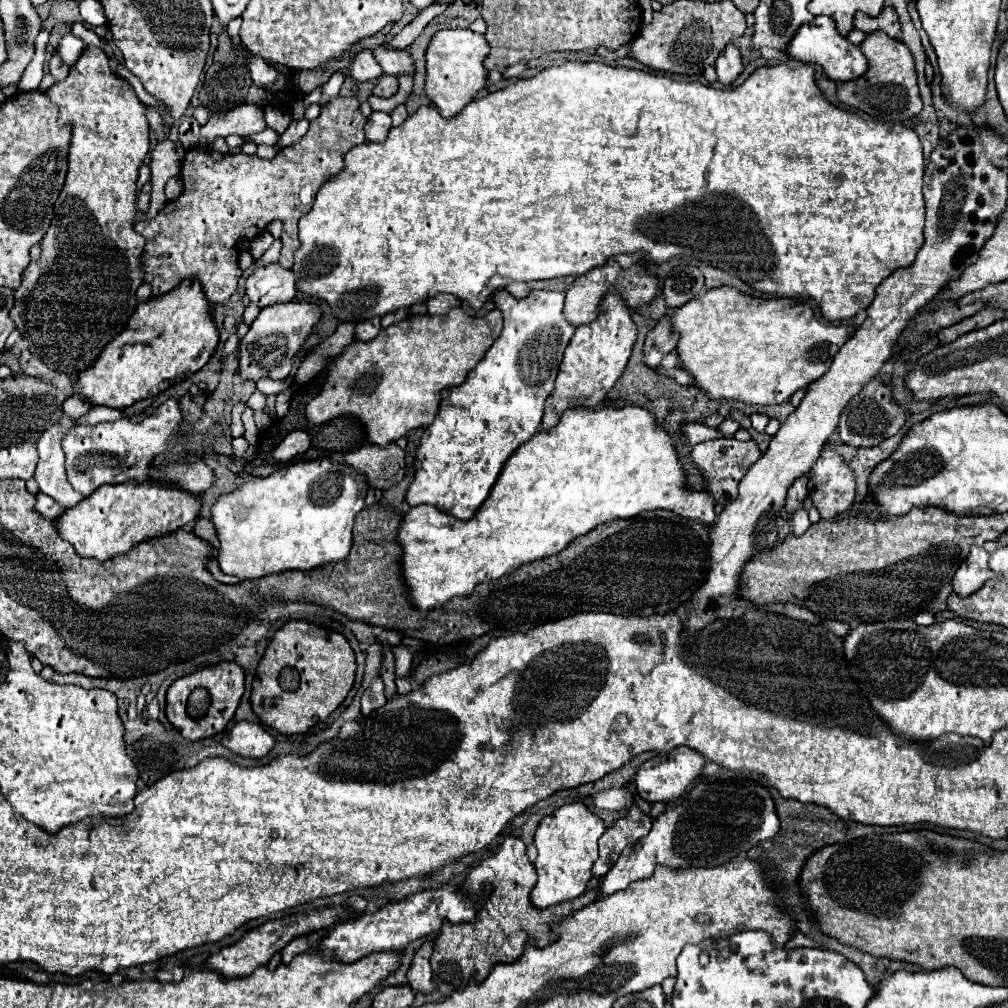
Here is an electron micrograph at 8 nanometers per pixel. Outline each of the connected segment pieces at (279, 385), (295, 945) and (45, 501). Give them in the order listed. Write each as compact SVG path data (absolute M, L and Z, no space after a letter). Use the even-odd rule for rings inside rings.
M289 376L283 380L274 381L270 378L261 378L256 382L256 388L265 394L268 395L276 395L283 390L285 390L290 383L294 381L294 376Z
M298 936L298 938L294 938L284 950L282 950L282 962L284 964L288 964L294 956L298 956L298 954L302 954L302 952L306 952L310 948L310 942L308 942L308 936Z
M36 494L36 506L34 508L46 520L58 518L64 512L64 508L62 506L56 506L56 502L52 502L52 498L48 498L46 494Z

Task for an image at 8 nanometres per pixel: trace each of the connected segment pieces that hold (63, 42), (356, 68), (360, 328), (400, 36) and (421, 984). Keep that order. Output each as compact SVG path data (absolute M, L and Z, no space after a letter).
M72 34L62 36L60 42L58 42L58 56L60 56L60 60L66 62L66 64L76 62L82 50L84 50L84 42L78 40L78 38L74 38Z
M364 48L360 52L356 52L350 60L350 66L348 66L348 74L358 80L358 82L366 82L366 80L376 80L380 78L384 72L380 68L380 64L376 62L372 50Z
M372 318L372 320L360 322L360 324L356 326L356 338L358 338L358 340L372 340L372 338L376 338L376 336L380 334L380 330L382 330L380 318Z
M432 4L432 6L424 8L424 10L422 10L406 28L402 28L402 30L392 38L392 42L386 44L386 46L392 46L392 48L406 48L406 46L410 46L410 44L414 42L414 38L424 30L424 26L426 26L434 16L442 14L444 10L446 10L446 6L438 6L438 4Z
M424 942L414 958L412 958L412 964L408 968L408 984L416 990L416 992L432 992L432 968L430 968L430 956L432 956L432 944L430 942Z

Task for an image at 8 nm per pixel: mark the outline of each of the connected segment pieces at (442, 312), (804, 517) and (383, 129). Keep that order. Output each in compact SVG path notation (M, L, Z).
M438 294L436 298L430 298L426 302L426 306L428 306L428 314L446 318L452 308L460 306L460 300L458 298L452 298L452 294Z
M803 506L800 510L797 510L793 515L793 529L792 532L794 534L801 535L803 534L811 525L809 520L808 512Z
M372 112L366 120L366 140L370 142L384 142L390 130L390 114L386 112Z

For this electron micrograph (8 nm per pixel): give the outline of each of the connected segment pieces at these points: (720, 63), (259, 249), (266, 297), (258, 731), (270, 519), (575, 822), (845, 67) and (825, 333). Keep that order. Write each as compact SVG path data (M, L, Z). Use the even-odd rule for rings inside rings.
M728 44L720 56L716 58L716 74L718 74L718 80L724 82L724 84L730 84L736 80L736 76L742 72L742 56L740 56L740 50L734 46L734 44Z
M264 230L252 244L250 244L250 250L252 250L252 254L264 254L268 248L270 248L270 244L272 244L272 234L268 232L268 230Z
M270 264L266 268L254 270L246 280L246 296L260 310L292 302L296 296L296 278L290 270L280 264Z
M238 722L230 728L222 744L226 750L230 750L236 756L260 760L274 748L274 738L258 724Z
M314 460L290 464L266 478L256 478L240 484L234 492L224 494L212 506L212 522L220 538L218 564L224 574L240 580L258 580L268 574L286 570L314 570L326 564L342 562L352 546L352 526L356 514L364 510L364 498L368 494L368 480L360 472L350 472L340 464L334 466L330 460Z
M582 802L572 804L572 808L558 808L554 814L540 820L534 836L538 850L534 868L538 882L530 892L530 900L536 908L548 908L584 894L586 882L592 878L590 868L598 858L598 838L604 834L604 830L604 820L590 812L590 808Z
M816 16L814 20L802 24L796 34L792 36L792 40L786 46L786 54L794 60L806 62L806 64L816 64L822 68L822 72L836 80L836 82L846 82L846 80L854 80L858 76L862 76L868 68L868 62L864 58L864 54L860 52L860 46L850 44L846 38L842 38L836 32L834 22L828 16Z
M720 286L708 290L704 296L674 308L672 332L678 334L678 362L692 380L694 386L704 390L712 400L738 400L744 404L782 404L798 388L806 388L820 378L832 364L834 354L852 334L846 326L826 326L812 318L812 310L806 304L788 304L788 300L762 300L740 294L736 288Z

